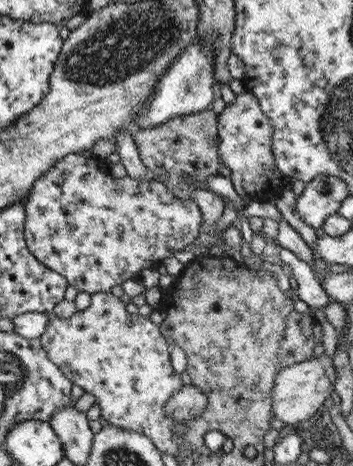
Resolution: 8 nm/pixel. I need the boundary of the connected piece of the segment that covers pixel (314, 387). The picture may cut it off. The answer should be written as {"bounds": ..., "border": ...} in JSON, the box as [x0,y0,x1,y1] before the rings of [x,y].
{"bounds":[270,354,337,425],"border":[[[321,354],[277,371],[270,391],[270,405],[273,418],[283,422],[285,425],[309,420],[334,390],[333,384],[337,372],[333,369],[331,362],[331,358]]]}

